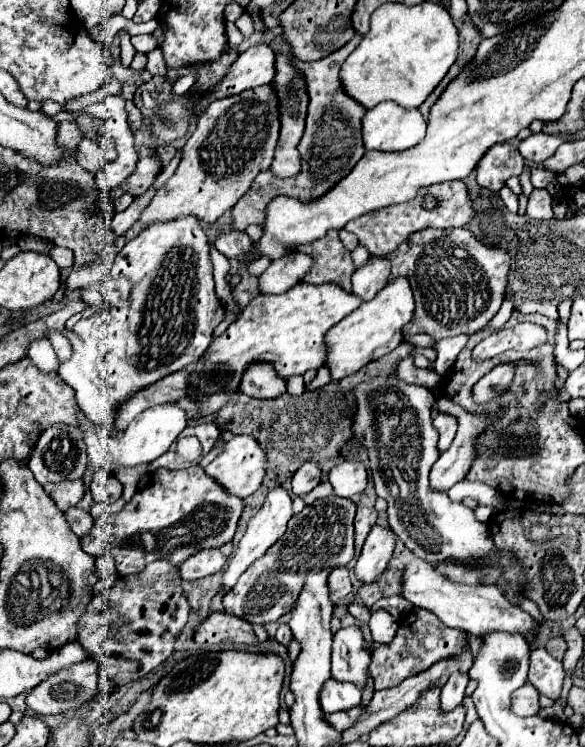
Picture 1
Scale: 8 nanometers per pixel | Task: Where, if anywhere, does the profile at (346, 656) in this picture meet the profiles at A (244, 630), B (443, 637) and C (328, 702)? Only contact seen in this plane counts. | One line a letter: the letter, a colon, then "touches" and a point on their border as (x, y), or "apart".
A: apart
B: touches (370, 664)
C: touches (348, 681)

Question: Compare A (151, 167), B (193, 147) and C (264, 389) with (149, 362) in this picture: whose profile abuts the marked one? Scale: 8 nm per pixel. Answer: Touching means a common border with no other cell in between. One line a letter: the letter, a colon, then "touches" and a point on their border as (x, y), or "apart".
A: apart
B: touches (173, 219)
C: apart

